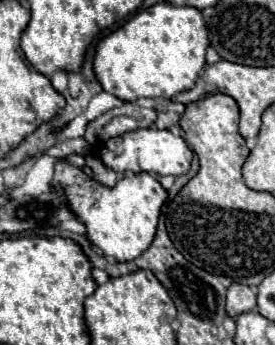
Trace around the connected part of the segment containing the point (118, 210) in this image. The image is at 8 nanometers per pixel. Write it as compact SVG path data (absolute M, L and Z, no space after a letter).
M57 159L53 189L63 189L69 209L79 223L85 225L85 237L103 251L103 255L115 261L133 261L153 241L157 231L159 209L167 199L167 191L149 173L135 173L133 177L121 177L115 187L105 187L93 177L85 175L83 169L73 167L67 159Z

